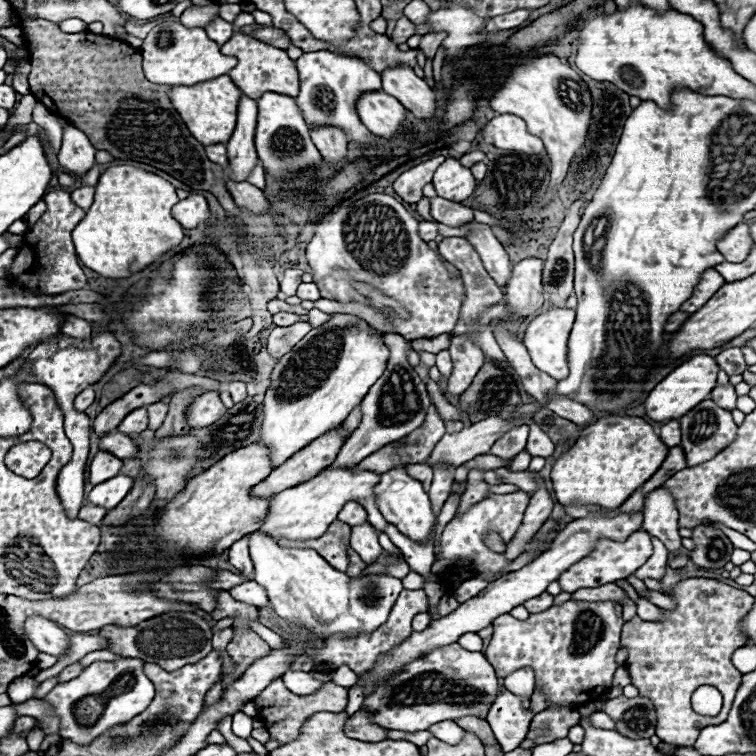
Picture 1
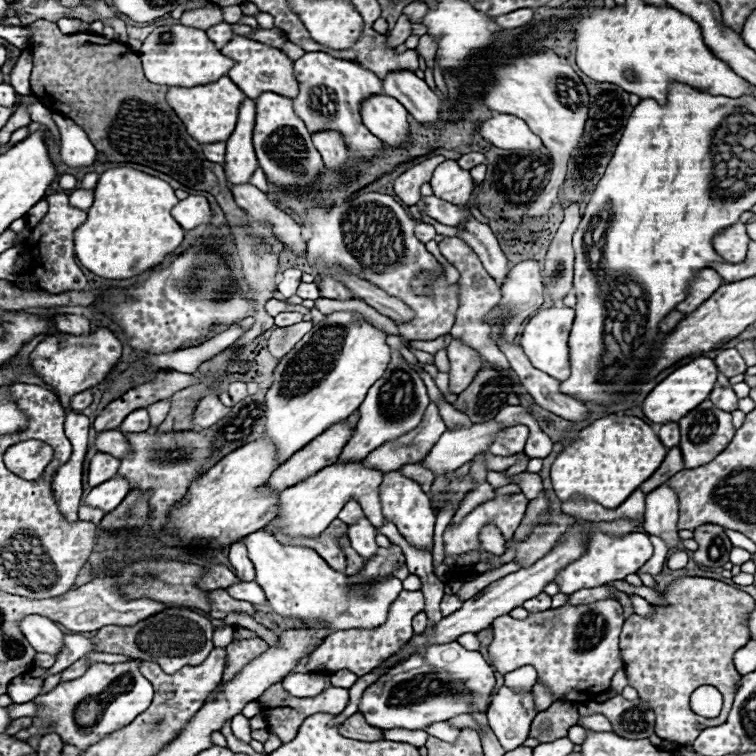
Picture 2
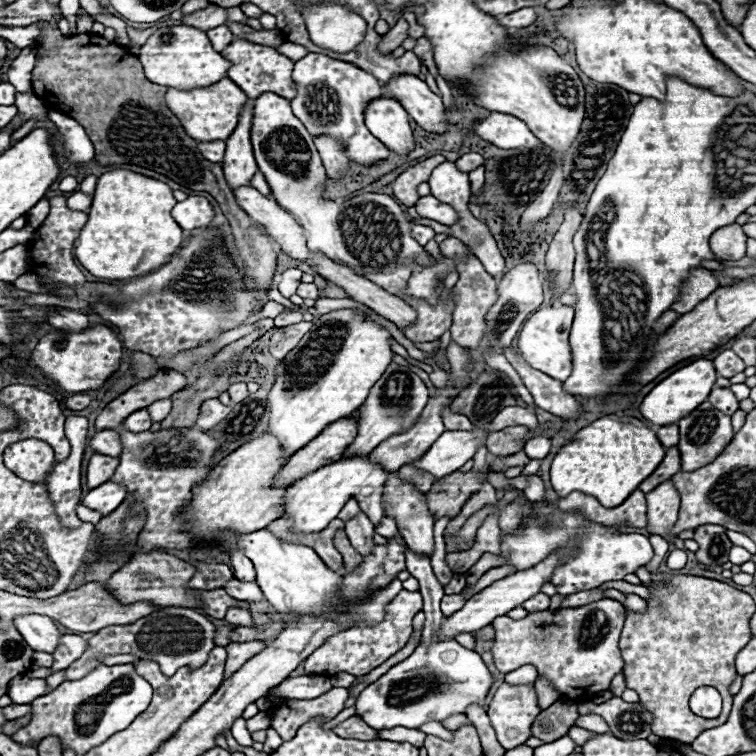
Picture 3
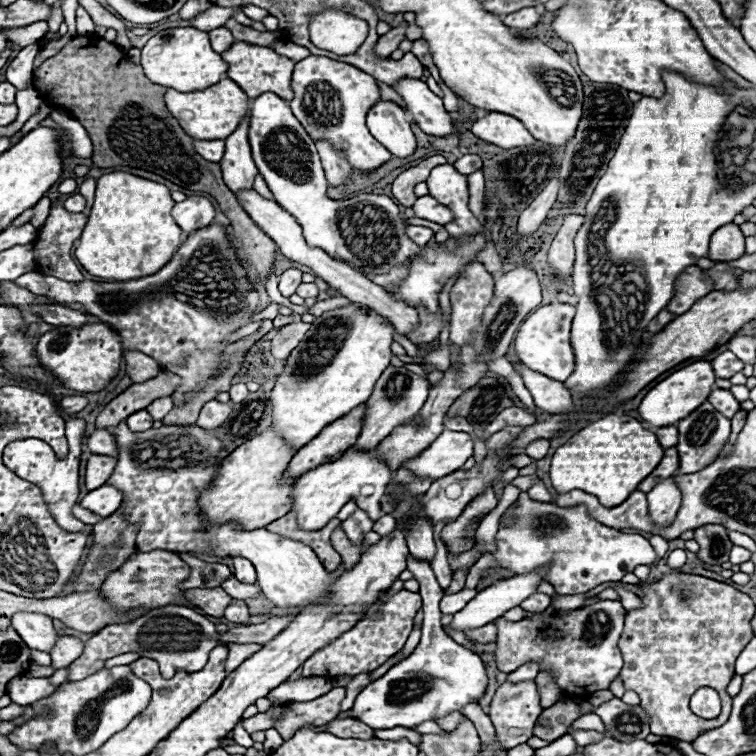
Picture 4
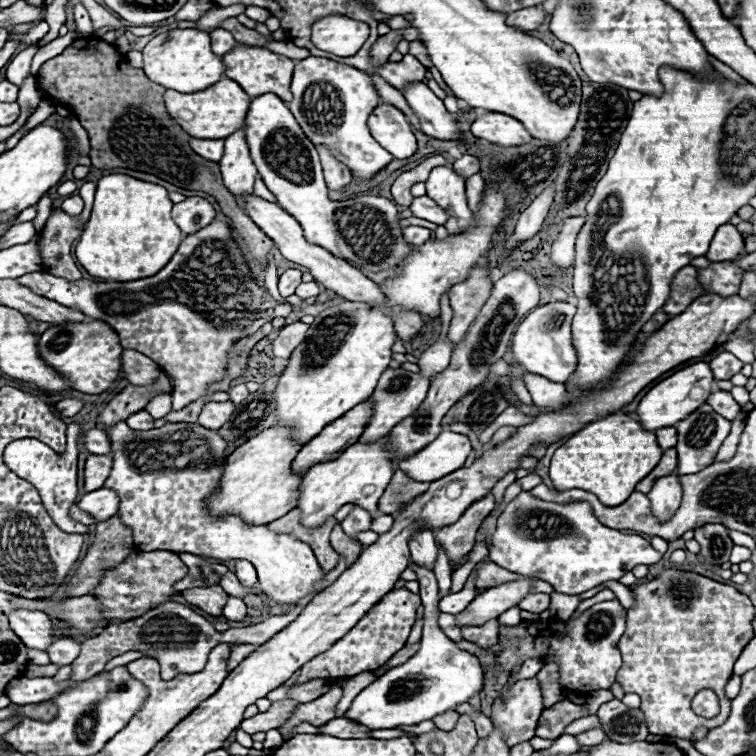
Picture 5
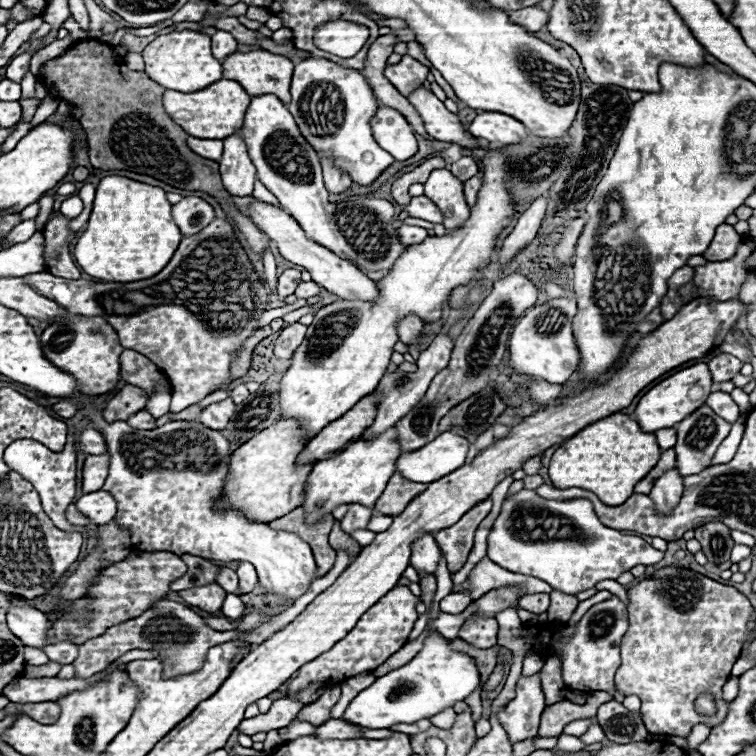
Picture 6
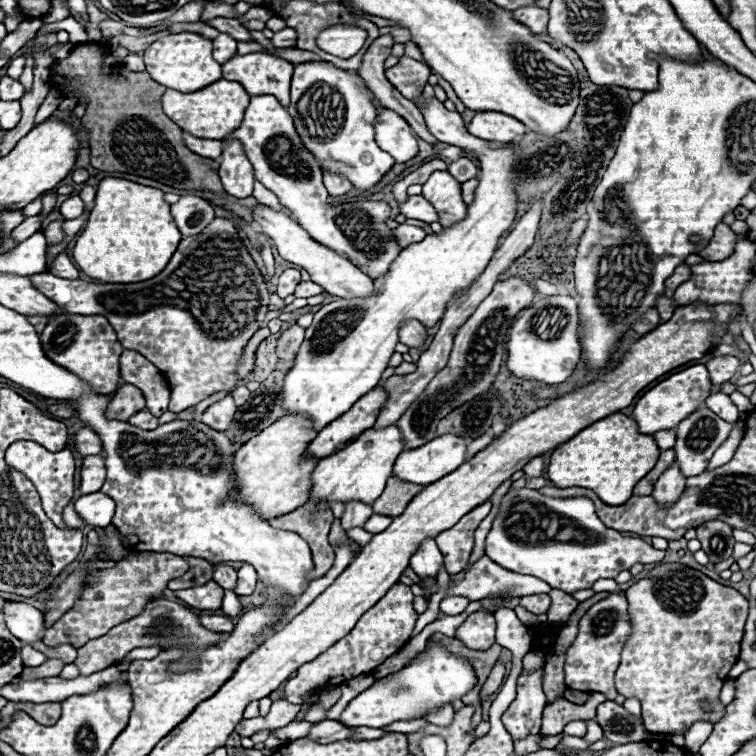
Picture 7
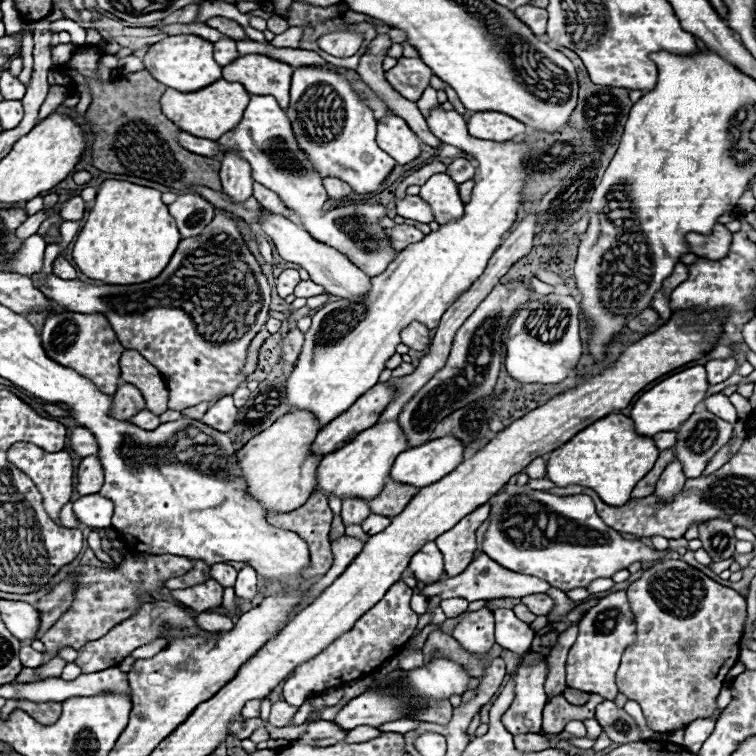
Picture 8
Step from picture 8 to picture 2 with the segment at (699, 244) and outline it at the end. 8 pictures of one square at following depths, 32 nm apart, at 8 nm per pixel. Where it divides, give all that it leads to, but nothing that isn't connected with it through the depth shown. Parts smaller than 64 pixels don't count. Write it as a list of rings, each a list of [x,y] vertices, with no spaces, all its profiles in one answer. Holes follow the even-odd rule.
[[[736,224],[736,226],[728,226],[728,230],[722,230],[720,234],[716,234],[716,238],[712,240],[712,246],[716,250],[716,254],[720,254],[726,262],[740,262],[746,258],[746,250],[748,250],[748,234],[744,224]]]

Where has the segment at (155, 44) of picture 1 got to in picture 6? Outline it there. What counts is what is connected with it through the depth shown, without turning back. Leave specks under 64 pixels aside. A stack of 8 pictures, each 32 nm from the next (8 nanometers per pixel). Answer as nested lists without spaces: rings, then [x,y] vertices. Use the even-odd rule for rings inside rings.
[[[182,30],[158,36],[154,42],[146,46],[144,62],[146,62],[146,74],[154,82],[178,92],[196,92],[222,78],[222,64],[212,56],[210,38],[202,32]]]

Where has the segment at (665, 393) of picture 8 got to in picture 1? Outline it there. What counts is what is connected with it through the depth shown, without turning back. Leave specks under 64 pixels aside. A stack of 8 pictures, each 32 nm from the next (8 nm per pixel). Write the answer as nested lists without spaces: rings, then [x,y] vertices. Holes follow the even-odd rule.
[[[698,354],[698,356],[690,358],[688,362],[684,362],[676,370],[672,370],[648,394],[648,398],[644,402],[644,408],[646,408],[648,418],[652,418],[654,422],[668,422],[668,420],[682,418],[688,410],[692,410],[692,406],[696,406],[696,402],[702,402],[704,398],[708,398],[708,394],[716,386],[716,374],[718,374],[718,364],[716,364],[714,358],[710,358],[706,354]]]

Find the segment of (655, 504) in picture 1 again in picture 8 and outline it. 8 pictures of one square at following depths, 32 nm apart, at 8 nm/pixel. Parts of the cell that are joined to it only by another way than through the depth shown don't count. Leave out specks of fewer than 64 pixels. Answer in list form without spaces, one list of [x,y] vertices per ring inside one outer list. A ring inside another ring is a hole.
[[[674,458],[674,460],[664,468],[664,472],[662,472],[662,476],[660,476],[658,484],[656,484],[656,492],[654,492],[654,494],[656,494],[660,500],[670,502],[670,500],[682,490],[684,482],[686,482],[686,476],[684,476],[684,472],[682,472],[680,460]]]

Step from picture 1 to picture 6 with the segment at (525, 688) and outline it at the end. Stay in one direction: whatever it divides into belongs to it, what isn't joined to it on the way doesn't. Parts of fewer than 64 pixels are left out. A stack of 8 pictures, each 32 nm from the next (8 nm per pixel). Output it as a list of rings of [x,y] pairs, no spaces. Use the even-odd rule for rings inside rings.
[[[530,654],[530,656],[524,658],[524,670],[522,670],[522,676],[532,676],[532,674],[540,672],[542,666],[544,666],[544,656],[534,656],[534,654]]]

